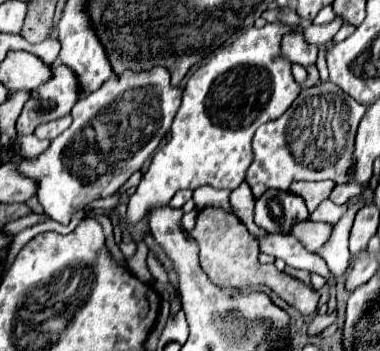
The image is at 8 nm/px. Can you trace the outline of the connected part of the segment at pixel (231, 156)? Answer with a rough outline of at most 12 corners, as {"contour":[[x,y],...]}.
{"contour":[[284,24],[186,82],[126,226],[178,190],[236,190],[258,126],[298,98]]}

